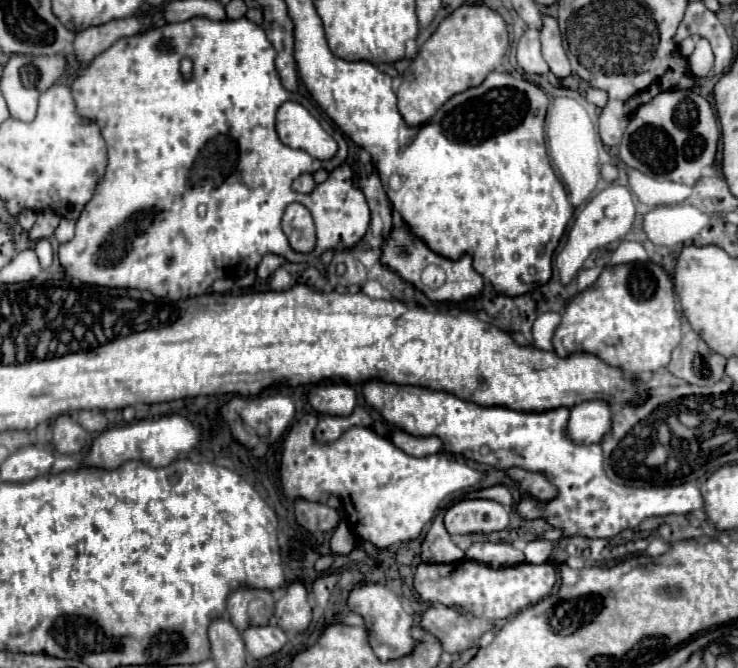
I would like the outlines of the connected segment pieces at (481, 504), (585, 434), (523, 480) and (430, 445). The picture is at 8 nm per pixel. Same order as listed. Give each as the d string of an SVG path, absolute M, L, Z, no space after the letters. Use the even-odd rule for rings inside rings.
M463 499L445 513L445 527L451 535L501 531L509 523L507 509L497 501Z
M585 401L571 409L567 435L575 443L599 443L611 425L611 409L603 401Z
M513 467L513 469L507 471L507 475L515 483L519 483L519 487L521 487L523 493L527 493L527 495L543 501L543 503L547 503L547 501L551 501L551 499L557 497L557 487L545 475L541 475L541 473L531 473L531 471Z
M393 431L391 441L405 453L413 455L413 457L425 457L429 453L437 453L443 449L441 441L437 437L413 437L405 431Z

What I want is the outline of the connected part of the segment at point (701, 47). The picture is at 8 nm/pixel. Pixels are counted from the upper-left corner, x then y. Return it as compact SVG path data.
M699 39L695 45L695 51L687 59L689 63L703 63L703 73L709 73L713 67L713 51L707 39Z

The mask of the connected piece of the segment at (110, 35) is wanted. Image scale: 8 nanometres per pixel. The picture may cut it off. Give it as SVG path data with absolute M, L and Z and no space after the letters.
M125 17L125 19L115 19L99 27L89 27L85 31L79 31L75 35L73 51L75 57L81 65L89 65L99 53L109 49L117 39L121 37L133 37L141 31L139 17Z

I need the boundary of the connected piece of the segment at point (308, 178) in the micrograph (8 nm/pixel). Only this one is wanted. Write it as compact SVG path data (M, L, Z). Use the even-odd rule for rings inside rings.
M303 173L301 177L297 177L293 181L293 191L297 191L297 193L311 193L313 187L315 187L313 175L309 175L309 173Z

